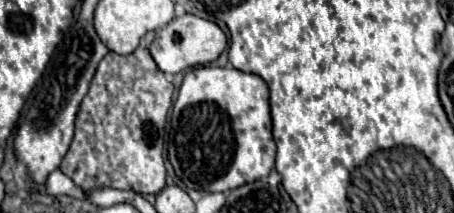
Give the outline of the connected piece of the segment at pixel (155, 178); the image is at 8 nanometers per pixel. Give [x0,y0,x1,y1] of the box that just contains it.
[60,32,174,194]

